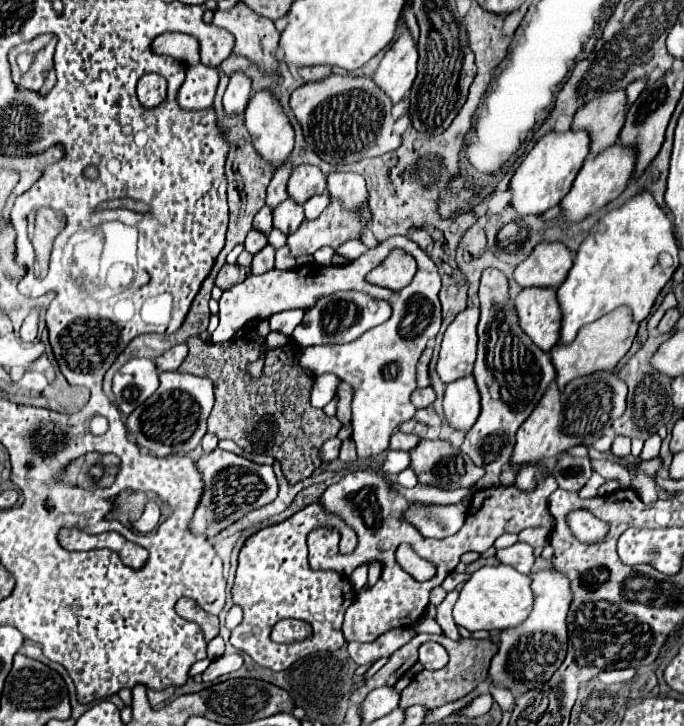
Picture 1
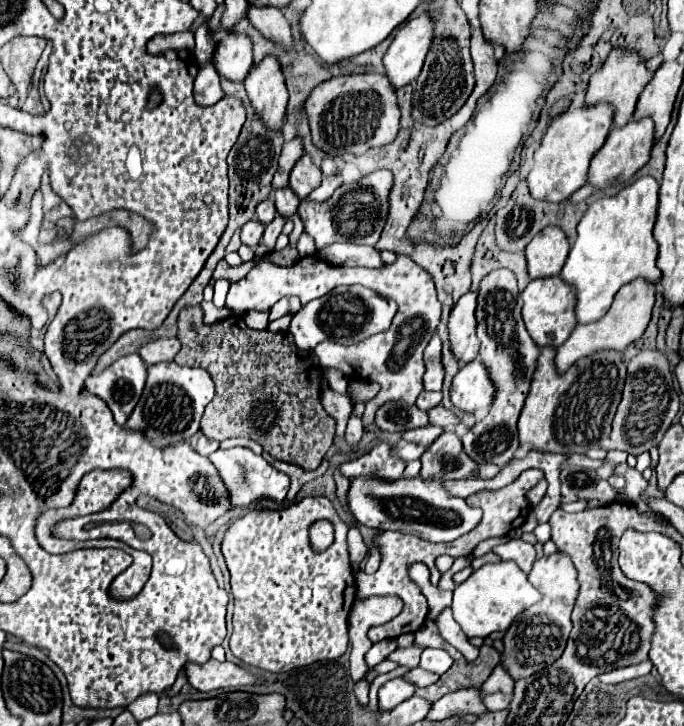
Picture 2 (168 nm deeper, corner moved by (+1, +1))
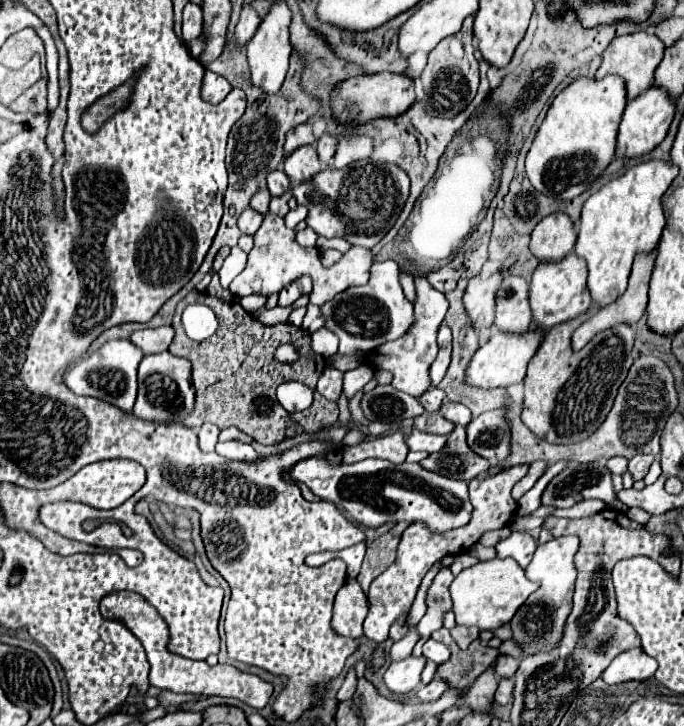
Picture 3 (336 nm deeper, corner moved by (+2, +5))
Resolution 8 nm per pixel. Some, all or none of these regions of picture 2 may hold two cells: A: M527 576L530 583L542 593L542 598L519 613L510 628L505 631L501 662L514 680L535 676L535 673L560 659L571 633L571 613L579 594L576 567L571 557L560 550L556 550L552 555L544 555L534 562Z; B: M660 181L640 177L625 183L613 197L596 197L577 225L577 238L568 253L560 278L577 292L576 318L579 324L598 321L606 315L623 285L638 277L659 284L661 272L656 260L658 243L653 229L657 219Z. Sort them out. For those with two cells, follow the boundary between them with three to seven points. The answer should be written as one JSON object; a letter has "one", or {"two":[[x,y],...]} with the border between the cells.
{"A":"one","B":"one"}

